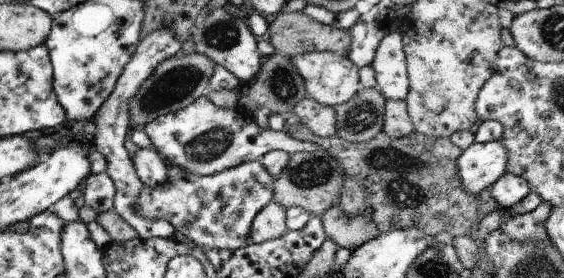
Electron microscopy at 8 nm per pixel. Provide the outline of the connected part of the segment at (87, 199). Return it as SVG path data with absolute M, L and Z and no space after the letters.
M94 172L89 174L81 197L83 204L91 206L99 214L114 208L115 193L112 178L106 172Z

